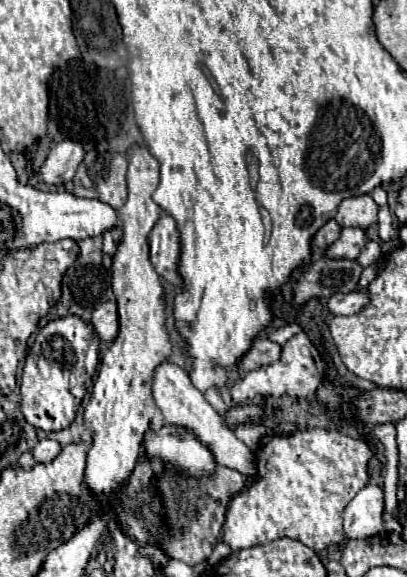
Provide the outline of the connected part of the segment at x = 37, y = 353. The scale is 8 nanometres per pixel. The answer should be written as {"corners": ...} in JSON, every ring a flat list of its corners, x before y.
{"corners":[[74,316,58,318,58,320,48,322,38,332,36,342,32,344,32,348,30,348,28,356,26,356,24,374,22,374,22,386,20,386,22,414,34,428,40,428,44,432,58,432,58,430,68,428,74,422,74,416,76,416,86,389,97,372,98,352,100,352,100,348,98,348,98,340,94,338,94,330,82,318,74,318]]}

